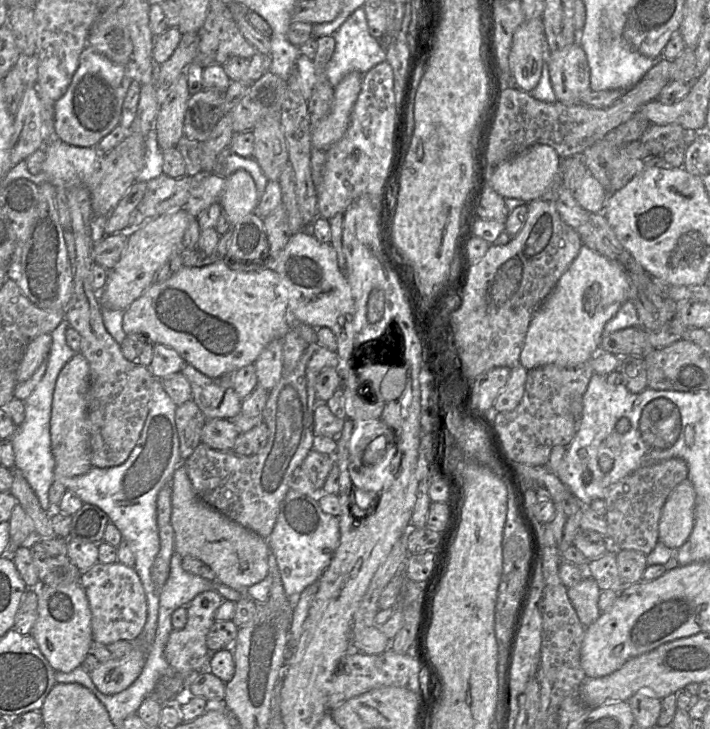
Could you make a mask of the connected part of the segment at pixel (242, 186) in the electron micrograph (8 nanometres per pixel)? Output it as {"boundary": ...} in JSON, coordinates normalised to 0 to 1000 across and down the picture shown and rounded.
{"boundary":[[[339,232],[318,244],[310,280],[325,310],[358,291],[363,277],[361,254],[351,236]]]}

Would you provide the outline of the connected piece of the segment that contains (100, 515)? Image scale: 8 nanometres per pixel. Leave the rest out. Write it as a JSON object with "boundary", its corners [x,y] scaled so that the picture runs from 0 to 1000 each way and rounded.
{"boundary":[[[117,690],[115,695],[101,706],[97,738],[139,746],[145,742],[154,716],[154,709],[139,695]]]}

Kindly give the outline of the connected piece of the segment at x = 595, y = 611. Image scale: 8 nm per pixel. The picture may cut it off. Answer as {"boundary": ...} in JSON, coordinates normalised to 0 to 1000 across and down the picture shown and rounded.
{"boundary":[[[825,789],[811,802],[801,805],[800,819],[818,855],[828,860],[838,853],[848,841],[842,833],[846,808],[837,793]]]}

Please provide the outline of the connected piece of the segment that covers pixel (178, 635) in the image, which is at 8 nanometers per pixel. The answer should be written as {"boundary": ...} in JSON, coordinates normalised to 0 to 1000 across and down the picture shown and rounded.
{"boundary":[[[289,811],[279,815],[263,830],[263,853],[258,863],[242,864],[232,886],[231,898],[238,914],[261,930],[262,949],[272,927],[294,920],[299,896],[290,883],[292,870],[303,850],[303,840],[311,831],[314,819],[304,811]]]}

